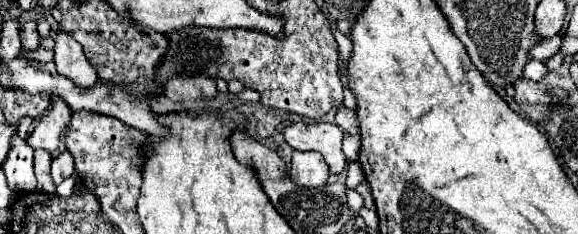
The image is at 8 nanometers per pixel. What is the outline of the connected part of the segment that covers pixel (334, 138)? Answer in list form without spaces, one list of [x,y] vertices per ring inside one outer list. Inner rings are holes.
[[[329,122],[289,124],[285,128],[285,140],[295,150],[321,152],[333,174],[339,174],[347,166],[347,158],[341,150],[343,132],[337,124]]]

